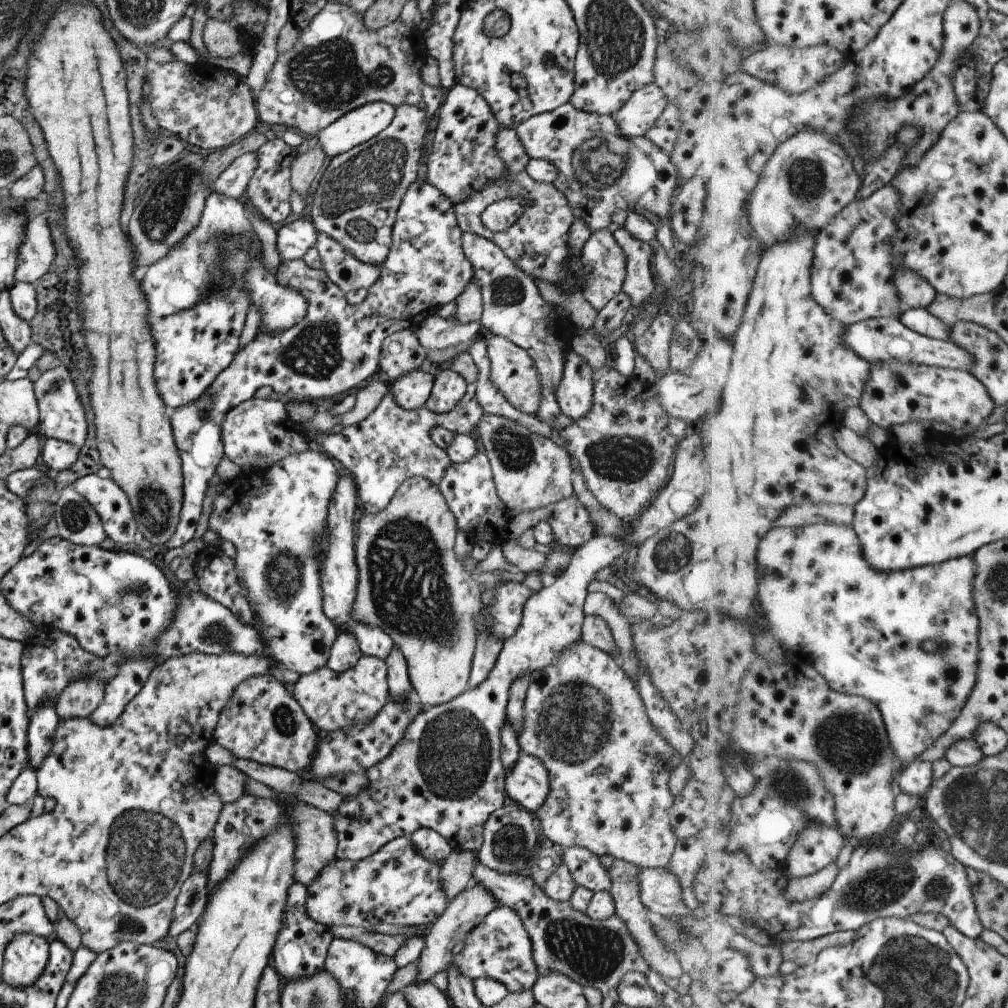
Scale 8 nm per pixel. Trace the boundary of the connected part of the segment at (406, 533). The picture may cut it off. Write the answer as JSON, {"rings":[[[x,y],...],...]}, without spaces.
{"rings":[[[412,476],[401,483],[384,510],[376,514],[363,513],[358,518],[355,540],[358,588],[348,624],[376,625],[392,637],[406,660],[415,698],[423,707],[444,704],[469,687],[478,632],[474,616],[483,607],[482,587],[456,558],[454,546],[458,531],[456,518],[437,484],[422,476]]]}

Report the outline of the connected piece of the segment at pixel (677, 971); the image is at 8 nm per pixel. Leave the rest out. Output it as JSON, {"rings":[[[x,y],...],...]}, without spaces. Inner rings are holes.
{"rings":[[[622,859],[614,860],[614,863],[608,869],[610,872],[610,878],[612,878],[612,886],[609,893],[612,895],[615,904],[615,914],[618,918],[622,918],[628,926],[628,932],[630,936],[634,938],[642,958],[648,962],[648,966],[652,967],[660,974],[660,976],[667,982],[679,981],[685,978],[680,962],[676,958],[676,954],[672,950],[668,950],[668,946],[656,936],[654,932],[654,925],[648,919],[648,908],[642,904],[641,894],[638,884],[638,874],[640,874],[640,868],[631,862],[626,862]]]}

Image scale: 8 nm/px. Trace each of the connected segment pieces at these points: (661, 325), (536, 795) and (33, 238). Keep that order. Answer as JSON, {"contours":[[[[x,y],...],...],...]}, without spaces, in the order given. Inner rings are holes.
{"contours":[[[[660,312],[644,334],[633,340],[637,354],[650,362],[658,374],[669,372],[672,336],[674,320],[666,312]]],[[[522,753],[505,774],[505,791],[509,800],[530,813],[535,813],[550,792],[550,774],[542,761]]],[[[42,213],[26,224],[26,236],[18,250],[15,278],[30,283],[42,278],[50,270],[56,256],[48,213]]]]}

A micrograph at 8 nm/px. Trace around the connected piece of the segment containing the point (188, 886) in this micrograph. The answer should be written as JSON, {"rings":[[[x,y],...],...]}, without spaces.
{"rings":[[[191,872],[183,882],[174,906],[174,918],[168,934],[176,938],[186,930],[195,930],[207,903],[207,872]]]}

